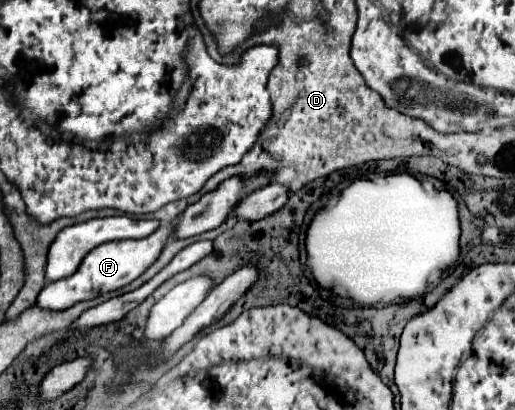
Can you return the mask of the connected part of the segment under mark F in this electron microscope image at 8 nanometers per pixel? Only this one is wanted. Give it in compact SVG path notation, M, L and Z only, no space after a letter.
M176 221L160 225L150 237L144 239L130 239L130 241L112 241L112 243L104 243L96 249L92 249L84 261L80 263L80 267L76 269L74 275L58 279L48 283L42 293L38 295L36 305L42 309L52 309L52 311L62 311L72 307L78 301L86 301L86 299L96 299L102 293L110 293L116 289L122 289L124 285L128 285L130 281L134 281L136 277L140 277L162 253L162 249L166 247L166 243L172 237L172 231L176 227Z

